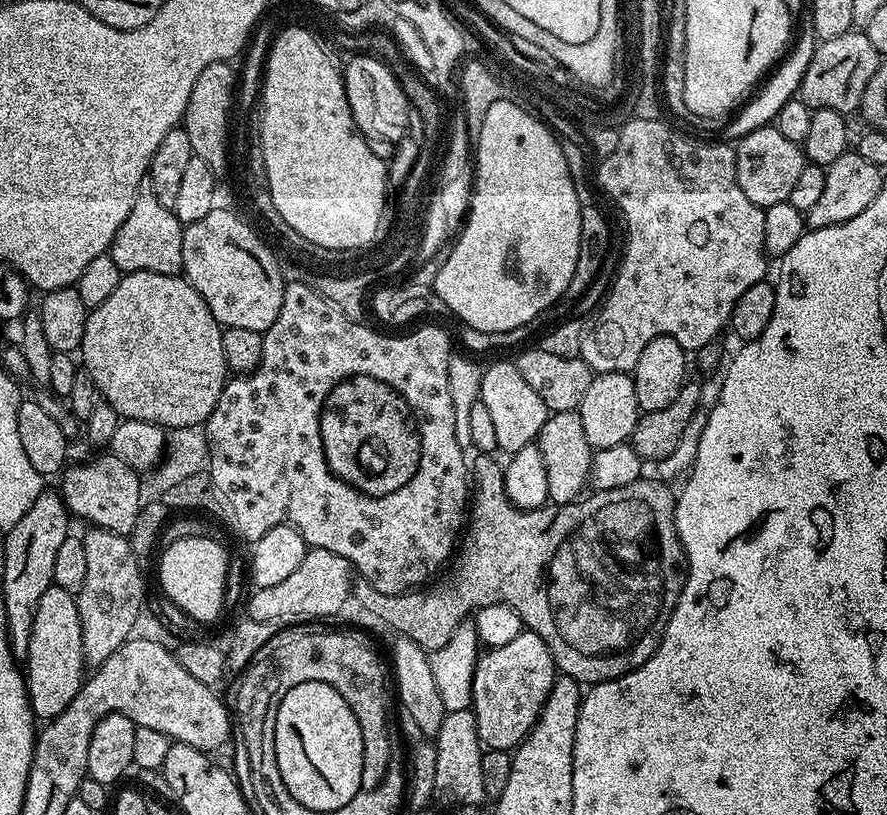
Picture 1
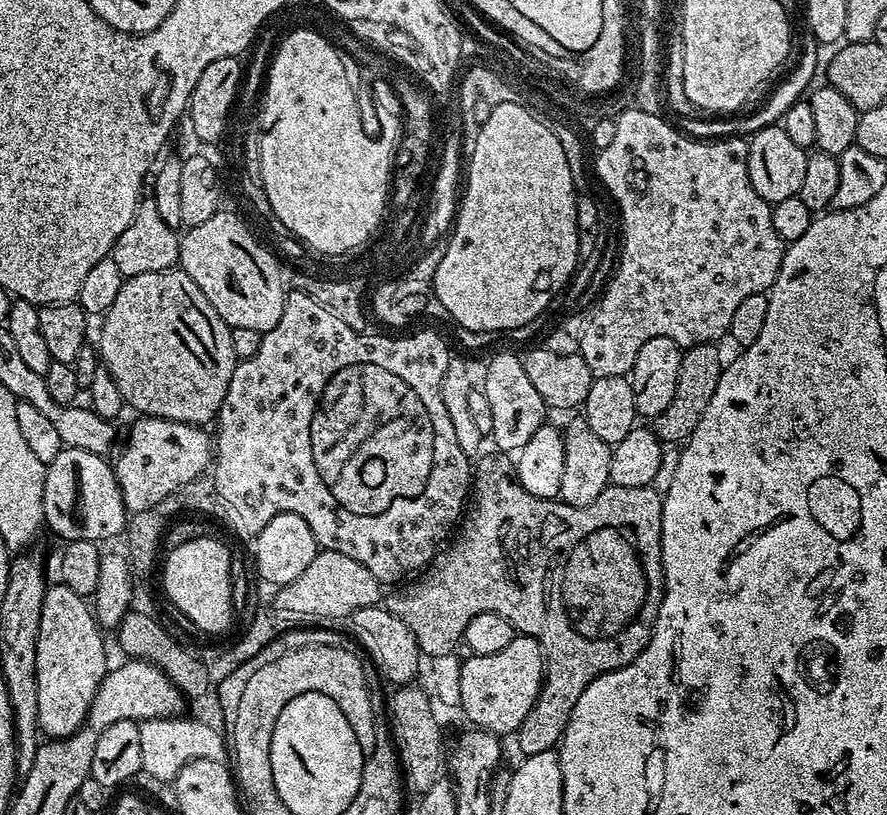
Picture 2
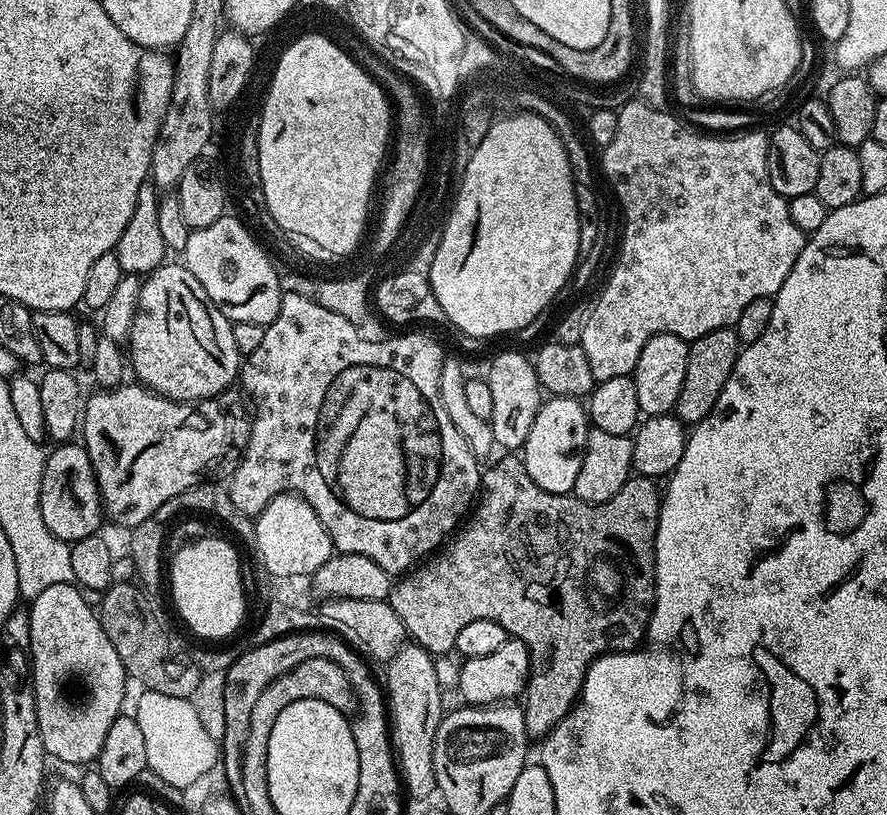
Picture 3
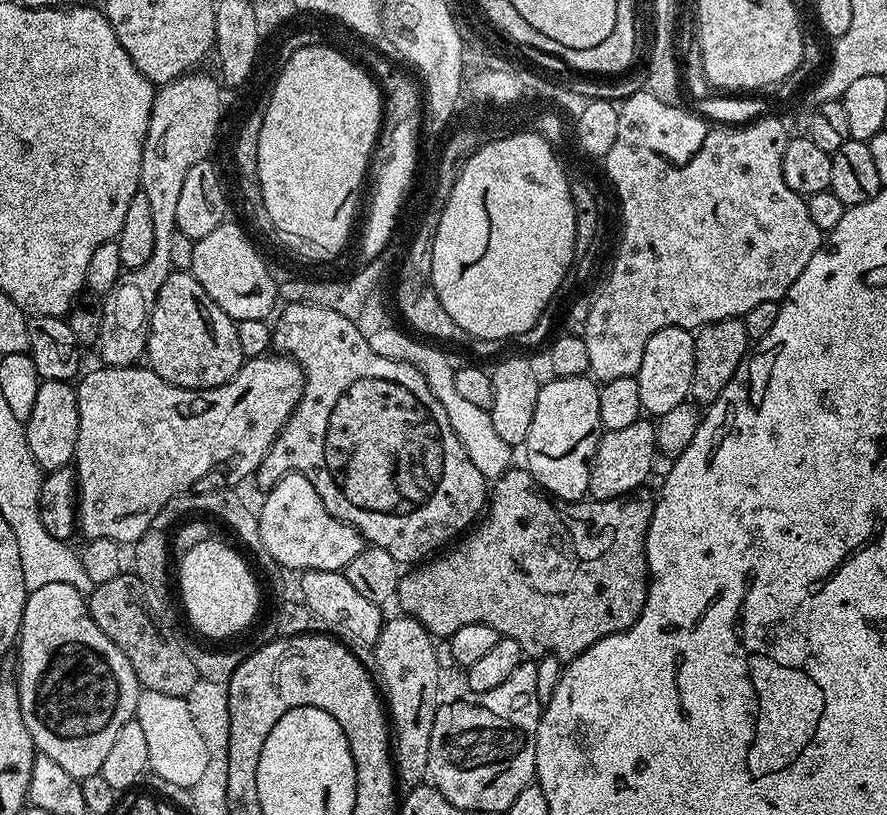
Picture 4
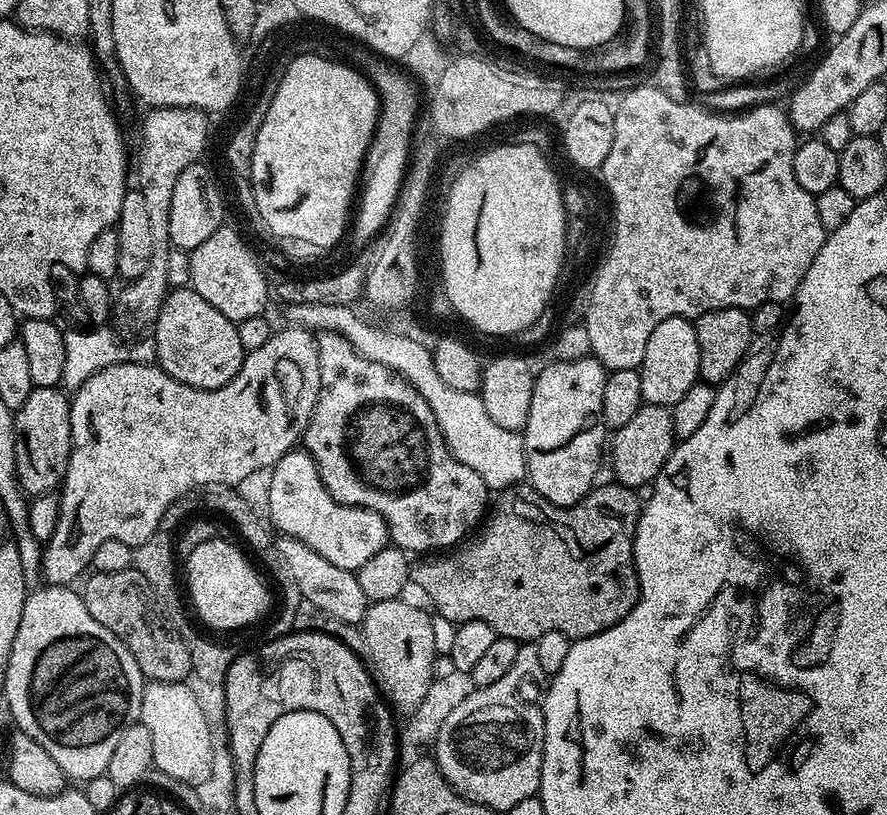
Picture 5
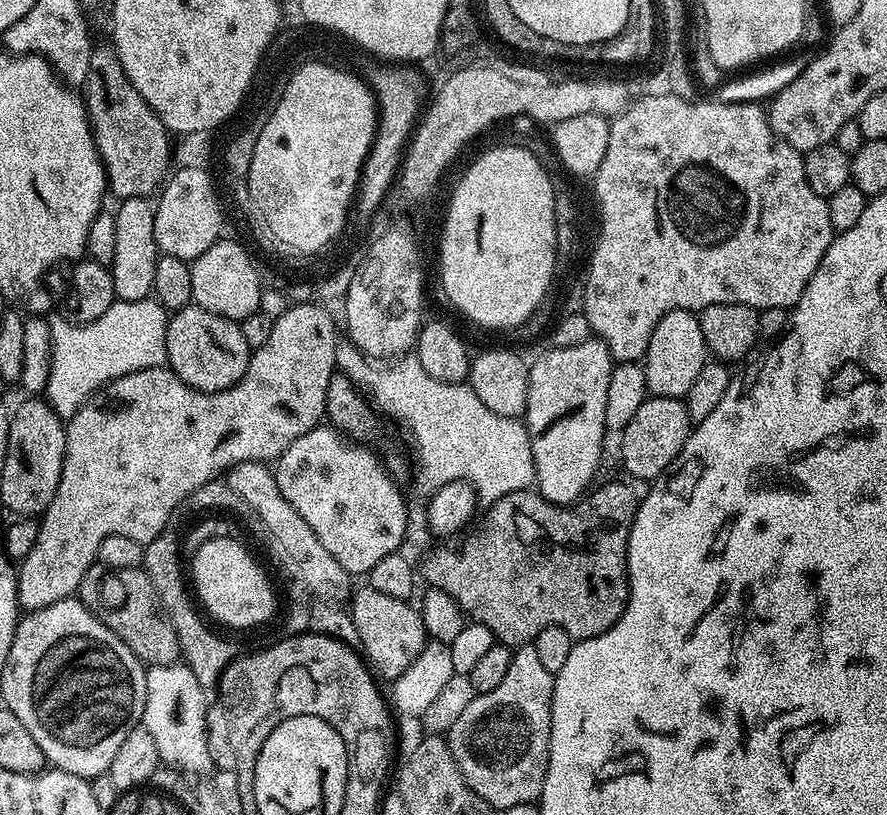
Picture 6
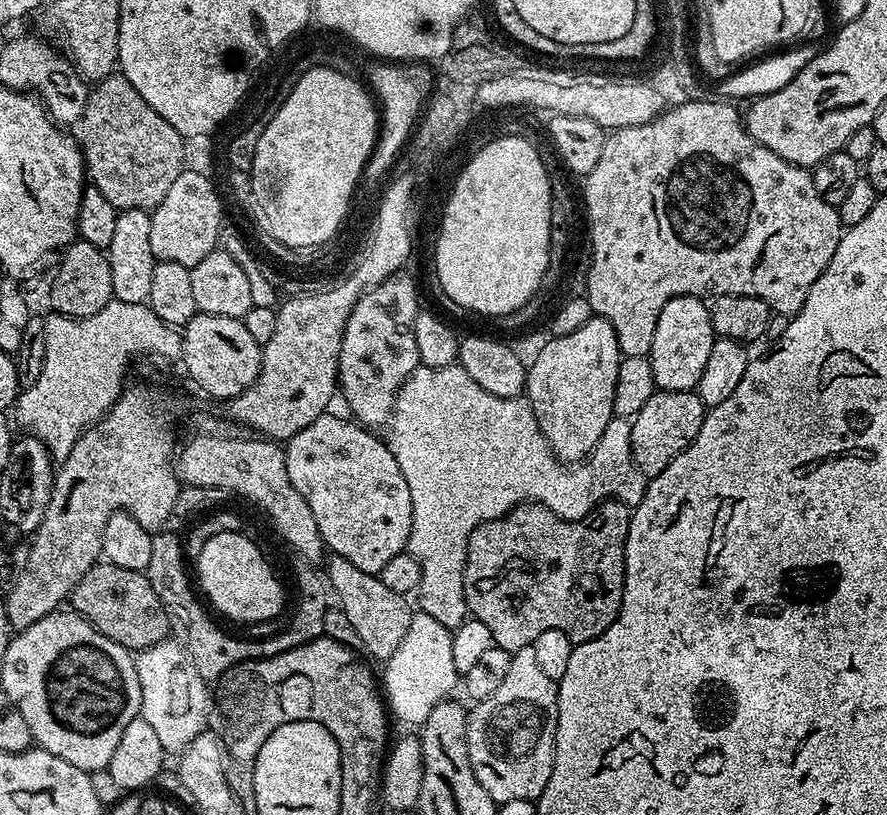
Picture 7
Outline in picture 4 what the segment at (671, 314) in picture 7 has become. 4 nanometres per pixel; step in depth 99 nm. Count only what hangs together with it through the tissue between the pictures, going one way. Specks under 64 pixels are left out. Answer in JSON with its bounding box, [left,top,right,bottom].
[635,328,696,418]

